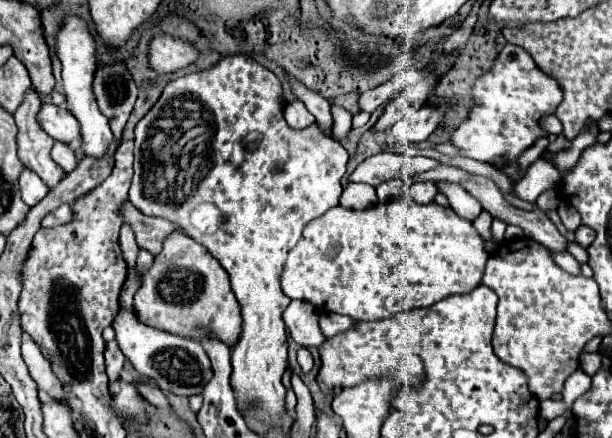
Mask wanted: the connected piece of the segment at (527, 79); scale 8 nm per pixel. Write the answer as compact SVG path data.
M505 45L491 67L489 73L479 77L473 85L473 109L467 121L459 125L453 133L451 143L465 151L465 157L493 163L499 155L509 159L509 165L501 171L507 173L513 181L519 175L517 155L535 143L545 131L539 127L539 119L543 115L555 113L561 103L561 87L559 83L545 75L525 49L517 45Z

